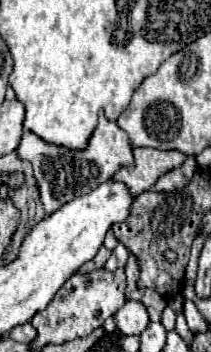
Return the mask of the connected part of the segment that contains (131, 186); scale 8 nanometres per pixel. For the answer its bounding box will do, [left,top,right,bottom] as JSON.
[112,147,186,197]

